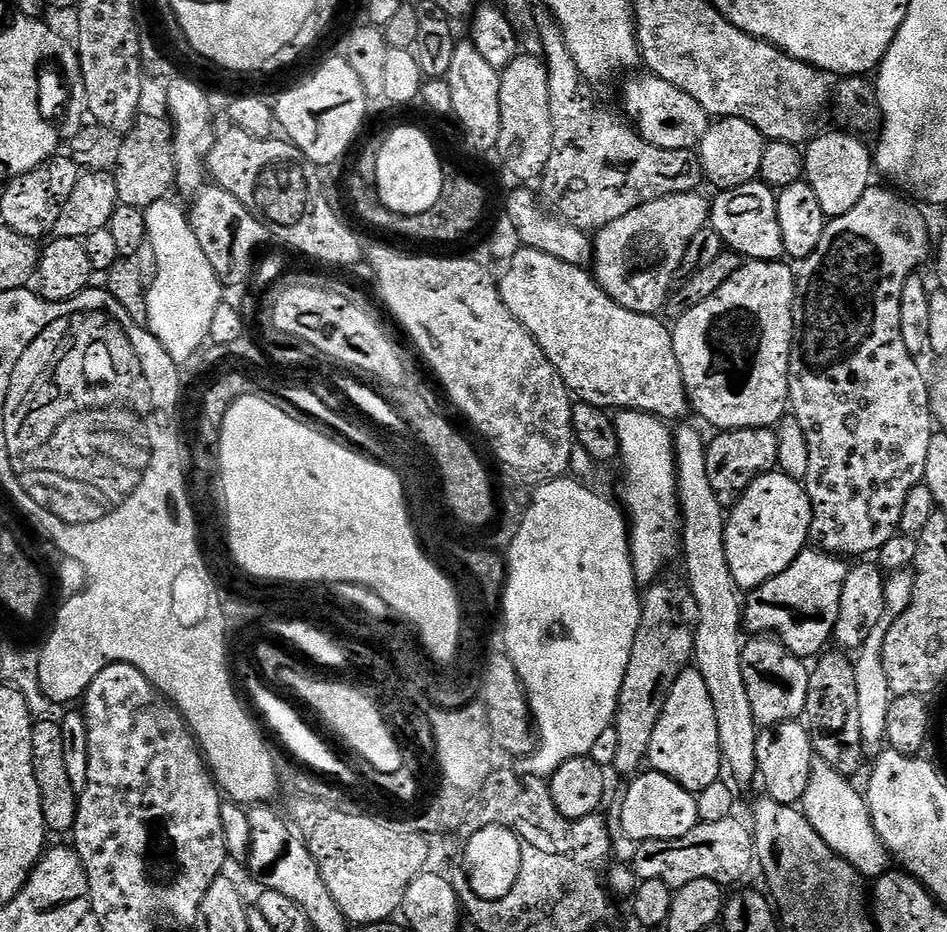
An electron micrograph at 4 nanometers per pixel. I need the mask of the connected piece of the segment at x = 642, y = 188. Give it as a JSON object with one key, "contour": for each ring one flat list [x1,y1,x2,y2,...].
{"contour":[[533,7,534,25,539,33,544,52,542,59,548,71,550,88,550,122,552,123,552,149,550,162,542,177,547,207,567,224,585,230,605,228,614,218,630,214,646,202,654,202,663,196,697,191,704,180,699,155,693,149,662,150,640,137,627,123,619,124,608,112,599,112,594,101,588,97,589,85,580,75,568,47,564,45,564,32,551,12,543,7]]}

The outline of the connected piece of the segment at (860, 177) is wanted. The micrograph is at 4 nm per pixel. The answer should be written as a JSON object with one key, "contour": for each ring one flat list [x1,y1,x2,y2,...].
{"contour":[[828,132,809,140,803,149,804,175,814,194,818,194,818,202,822,205,825,217,831,218,846,214,846,210,854,210,858,206,858,198,866,194,873,183,874,156,856,136,847,136,844,132]]}

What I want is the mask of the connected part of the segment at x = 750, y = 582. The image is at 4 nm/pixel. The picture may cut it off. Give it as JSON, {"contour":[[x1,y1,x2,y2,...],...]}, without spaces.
{"contour":[[779,470,765,472,731,505,724,525,724,545,737,589,751,590,782,574,809,547,812,503,803,483]]}

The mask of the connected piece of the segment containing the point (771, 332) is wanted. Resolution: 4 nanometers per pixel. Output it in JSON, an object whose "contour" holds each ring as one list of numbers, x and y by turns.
{"contour":[[748,260,741,263,739,270,734,274,734,278,722,282,722,286,718,286,718,290,714,290,714,294,710,294,710,298,698,302,693,308,681,314,675,321,676,328,674,324,674,327,671,329,674,354,678,358,678,366,682,370,682,378,688,391,691,407,706,423,713,424,713,429,772,428,779,425,780,421,784,419,786,413,789,411,788,375,792,369,794,359,794,341,798,336,798,316,797,313,796,316,792,313,792,303,795,300,797,303,798,288,796,292,796,276,787,266,789,267,787,263,780,260]]}

